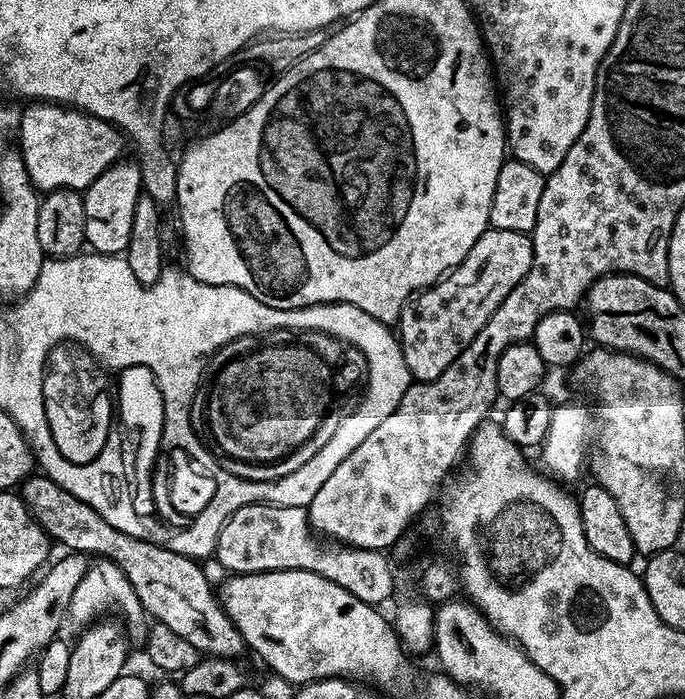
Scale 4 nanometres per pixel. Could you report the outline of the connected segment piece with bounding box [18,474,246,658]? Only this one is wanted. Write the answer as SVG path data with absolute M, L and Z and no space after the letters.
M33 474L19 487L19 495L28 512L42 526L51 541L56 541L70 552L110 559L123 570L134 586L145 613L157 623L169 626L204 656L239 657L246 645L242 634L220 605L214 584L208 581L203 565L189 556L175 554L147 538L134 538L114 529L93 507L63 490L43 474Z

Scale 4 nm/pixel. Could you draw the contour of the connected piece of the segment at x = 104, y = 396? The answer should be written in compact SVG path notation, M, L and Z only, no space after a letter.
M59 337L48 345L42 369L41 405L45 411L46 427L53 445L62 458L86 465L98 458L100 449L110 439L108 431L114 424L114 392L108 389L109 371L89 345L77 337Z

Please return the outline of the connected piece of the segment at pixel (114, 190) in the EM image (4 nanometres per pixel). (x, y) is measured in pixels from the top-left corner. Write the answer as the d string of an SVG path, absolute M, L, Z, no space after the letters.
M128 158L110 166L82 195L86 206L86 244L93 253L102 256L119 256L127 253L130 242L130 228L134 226L134 206L142 195L143 180L139 166Z

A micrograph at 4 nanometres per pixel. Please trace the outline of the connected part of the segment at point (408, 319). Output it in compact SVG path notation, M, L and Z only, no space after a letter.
M489 227L470 246L470 254L457 268L436 281L431 288L417 292L400 311L398 339L413 381L433 380L474 342L474 334L502 306L506 294L522 282L532 265L532 238L527 232Z

